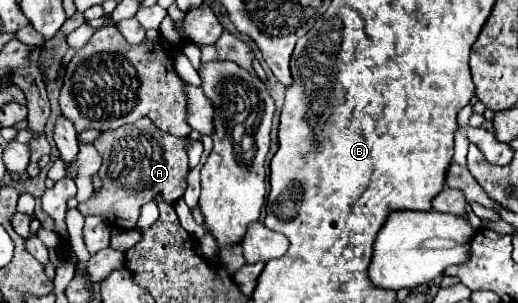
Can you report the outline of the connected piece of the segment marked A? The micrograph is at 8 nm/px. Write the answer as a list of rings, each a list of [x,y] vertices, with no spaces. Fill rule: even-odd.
[[[141,118],[133,124],[99,134],[93,144],[103,158],[99,170],[103,188],[97,196],[77,206],[83,216],[101,216],[113,228],[131,230],[139,218],[141,206],[153,200],[157,194],[163,194],[167,204],[175,204],[175,200],[185,192],[185,176],[189,174],[189,138],[165,134],[151,120]]]

